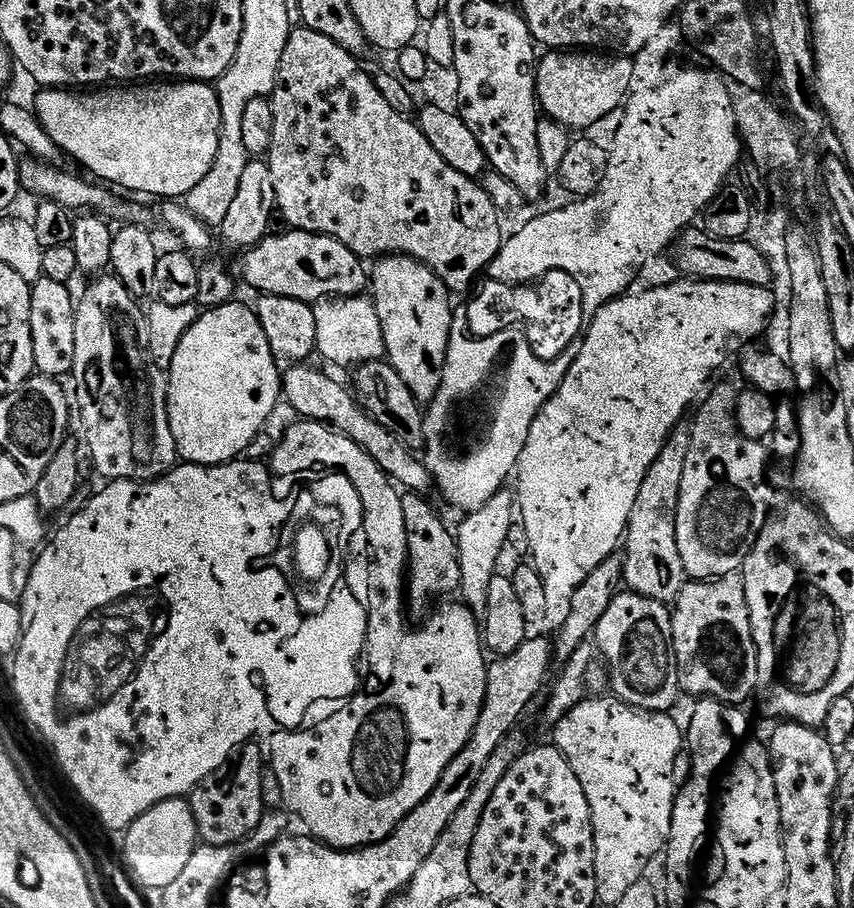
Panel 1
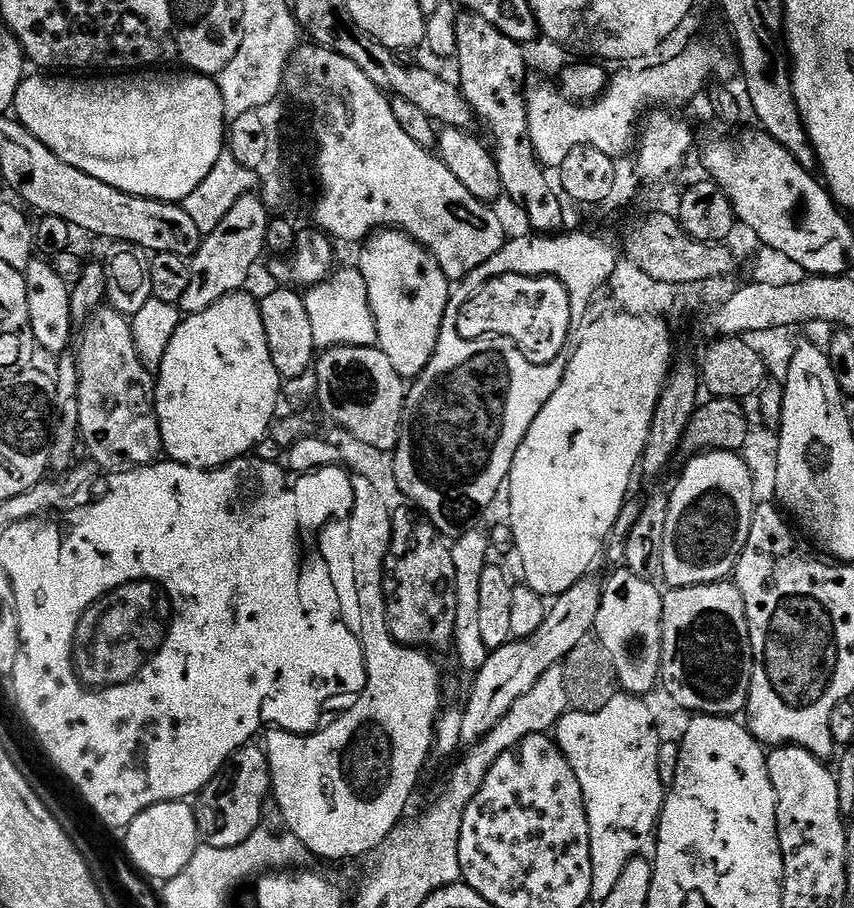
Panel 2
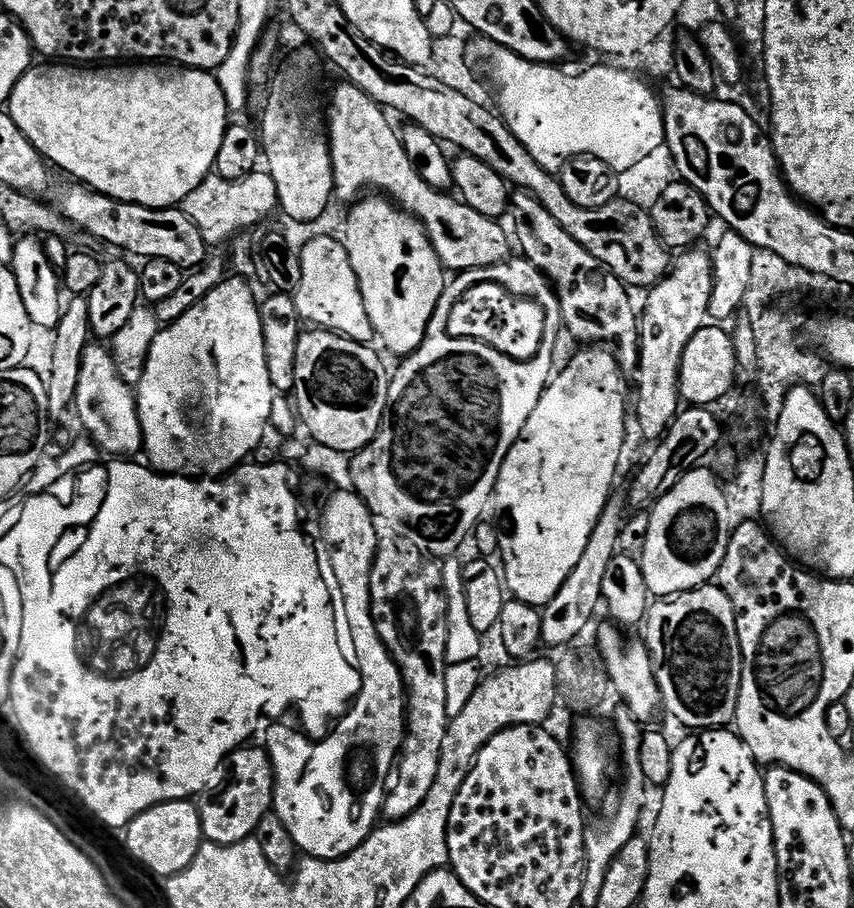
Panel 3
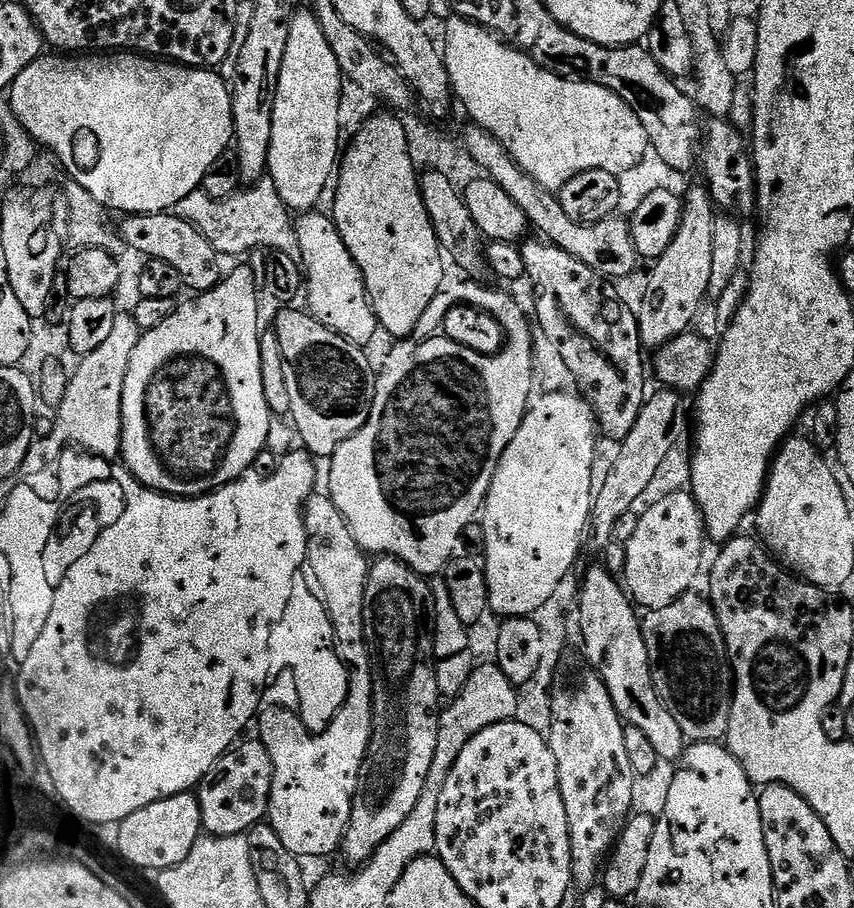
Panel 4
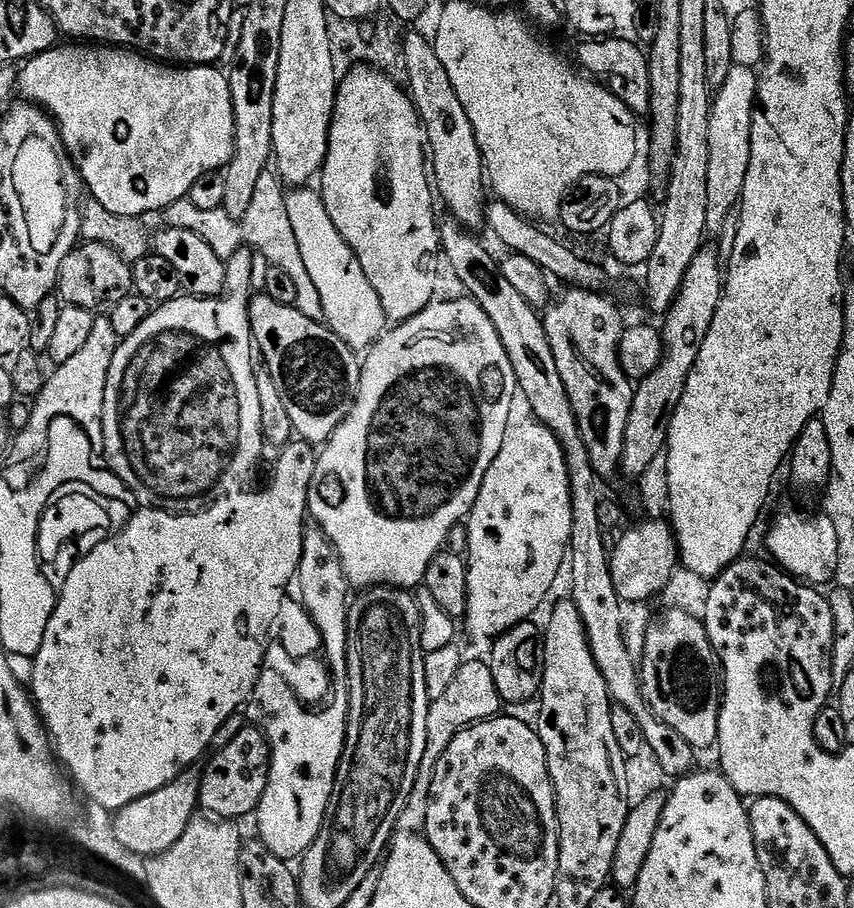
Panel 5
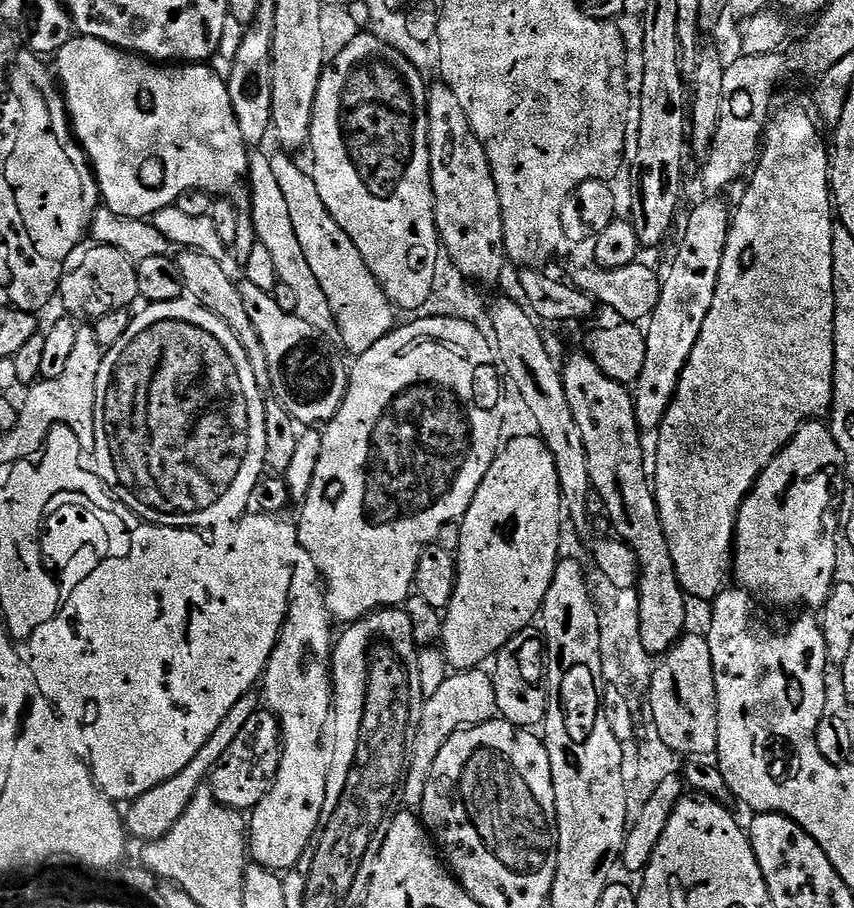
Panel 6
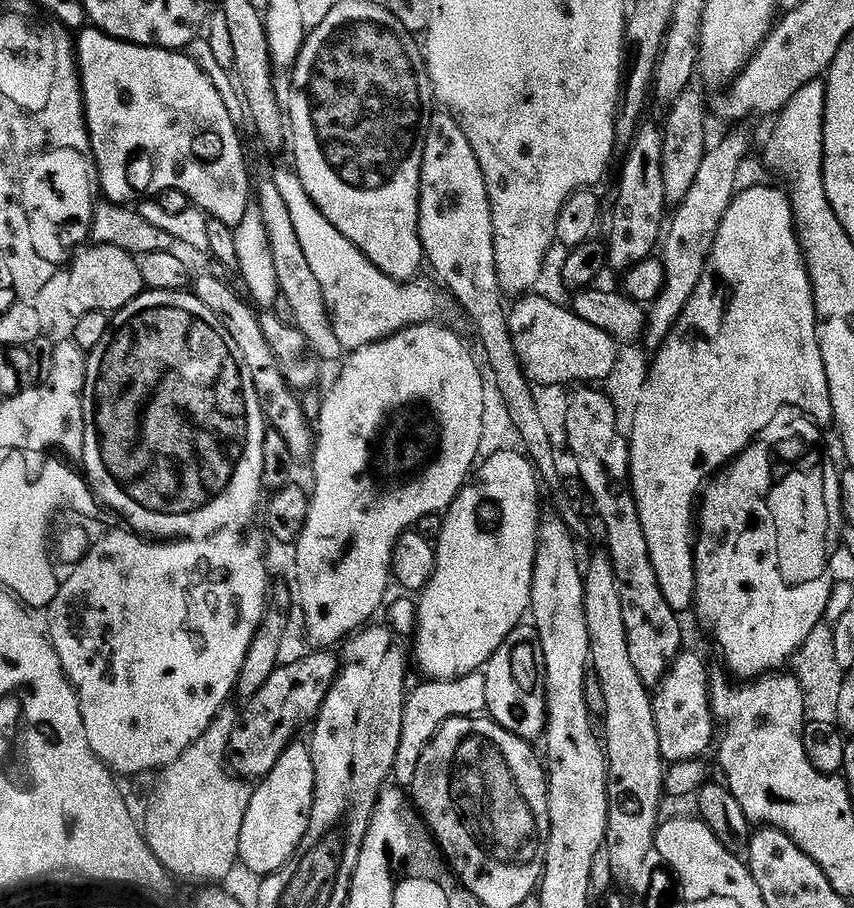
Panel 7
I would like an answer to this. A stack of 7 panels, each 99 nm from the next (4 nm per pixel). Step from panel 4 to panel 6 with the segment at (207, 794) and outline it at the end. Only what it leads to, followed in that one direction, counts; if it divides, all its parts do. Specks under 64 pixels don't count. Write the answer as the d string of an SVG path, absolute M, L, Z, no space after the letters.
M257 710L250 714L246 726L230 742L226 754L217 762L210 773L210 785L216 795L217 805L237 810L252 810L260 804L265 795L272 789L279 772L281 755L280 721L268 710Z

